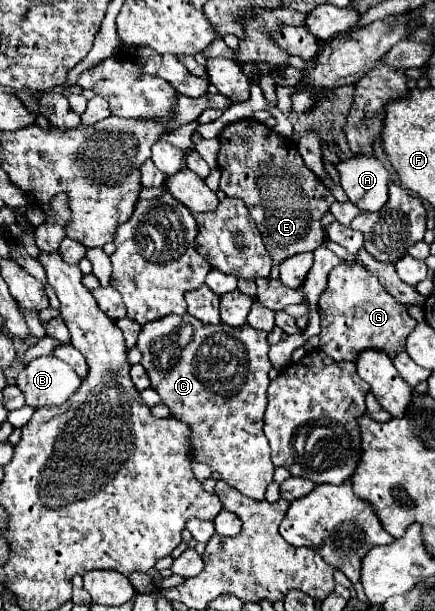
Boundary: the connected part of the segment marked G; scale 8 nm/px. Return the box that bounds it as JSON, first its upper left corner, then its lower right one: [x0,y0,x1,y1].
[318,261,416,361]

